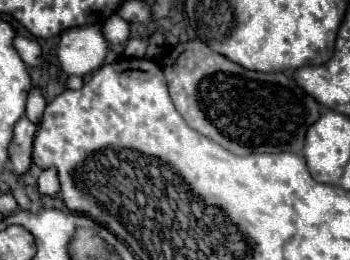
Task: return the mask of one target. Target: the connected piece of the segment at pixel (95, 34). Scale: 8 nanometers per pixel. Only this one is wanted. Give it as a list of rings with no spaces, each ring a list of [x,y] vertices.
[[[100,26],[70,28],[62,34],[58,44],[58,68],[72,76],[90,76],[104,62],[108,42],[104,40]]]

